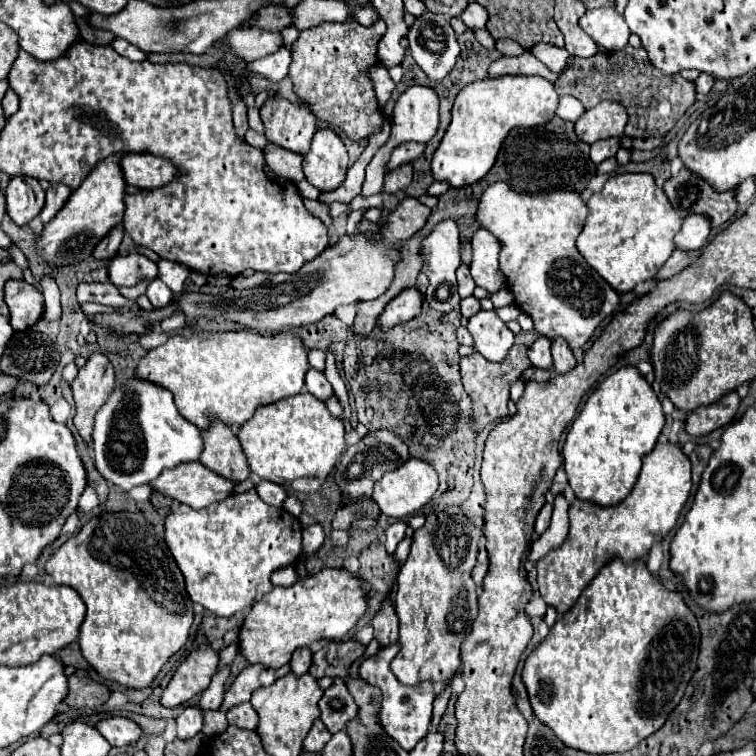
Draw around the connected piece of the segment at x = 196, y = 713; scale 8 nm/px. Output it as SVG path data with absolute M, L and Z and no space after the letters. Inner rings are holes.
M194 705L186 707L186 709L178 715L176 723L178 723L178 737L180 737L180 739L190 739L190 737L194 737L194 735L202 729L202 723L204 723L204 719L202 719L202 709L200 709L200 707L194 707Z

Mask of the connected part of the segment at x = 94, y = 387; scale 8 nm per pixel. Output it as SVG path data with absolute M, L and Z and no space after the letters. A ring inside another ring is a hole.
M92 353L72 383L76 403L74 427L84 443L92 441L94 415L106 403L110 389L114 389L114 369L104 353Z

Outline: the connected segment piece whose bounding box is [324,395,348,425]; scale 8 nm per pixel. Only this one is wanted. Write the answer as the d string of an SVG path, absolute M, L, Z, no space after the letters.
M332 395L332 397L328 397L328 399L324 401L324 403L326 403L326 407L328 407L328 411L332 413L332 417L340 417L344 425L348 423L348 421L344 419L344 415L342 415L342 413L344 413L344 409L342 409L342 403L338 403L338 401L336 401L336 395Z

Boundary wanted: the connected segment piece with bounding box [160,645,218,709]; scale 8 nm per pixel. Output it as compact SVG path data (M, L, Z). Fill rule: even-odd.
M202 645L194 649L188 659L176 669L172 681L162 693L160 703L164 707L178 707L186 701L190 701L194 695L202 693L218 667L218 653L210 645Z

